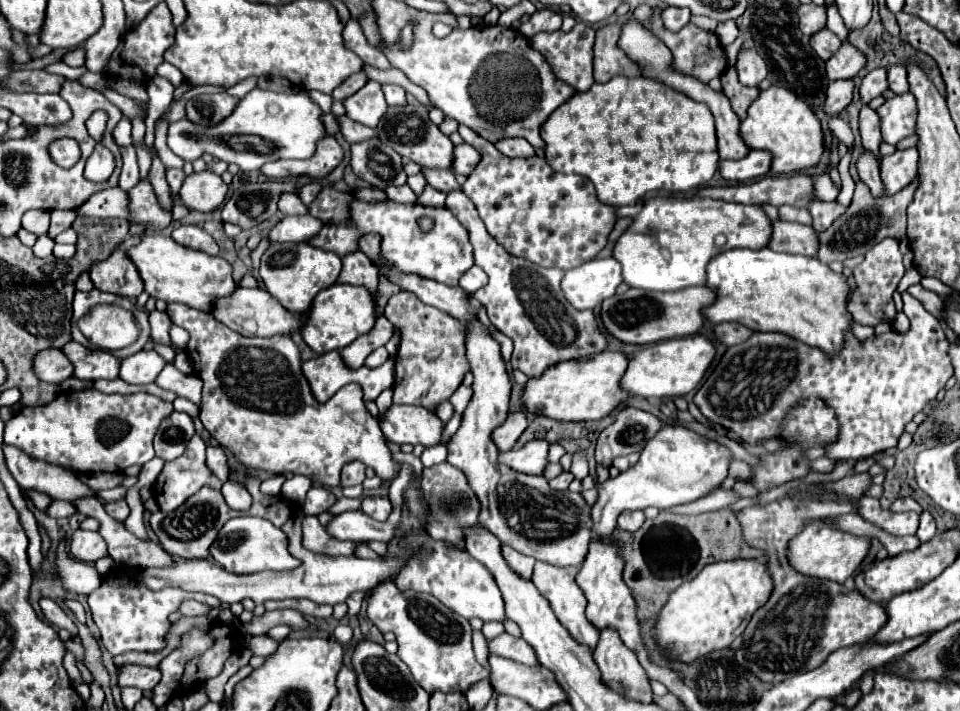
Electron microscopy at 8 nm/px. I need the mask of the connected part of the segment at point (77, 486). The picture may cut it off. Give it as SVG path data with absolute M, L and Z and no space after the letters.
M2 445L2 451L12 477L26 491L38 489L42 493L48 493L52 499L62 499L62 501L74 501L78 497L94 495L94 491L90 491L80 479L76 479L72 473L68 473L58 465L50 465L46 461L34 461L26 457L22 449L14 449L12 445Z

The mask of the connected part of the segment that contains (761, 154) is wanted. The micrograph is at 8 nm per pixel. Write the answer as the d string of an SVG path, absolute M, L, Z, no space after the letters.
M748 151L746 157L736 161L718 161L718 171L724 181L748 181L758 179L770 173L770 159L768 151Z

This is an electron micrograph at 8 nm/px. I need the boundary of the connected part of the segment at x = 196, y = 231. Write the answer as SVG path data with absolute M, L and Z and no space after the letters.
M180 225L172 231L172 239L184 247L204 251L208 255L218 255L218 245L216 241L200 227L196 225Z

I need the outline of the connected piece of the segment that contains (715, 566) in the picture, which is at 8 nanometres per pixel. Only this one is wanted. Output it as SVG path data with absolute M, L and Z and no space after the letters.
M734 559L706 565L698 577L670 593L656 623L656 639L684 663L692 663L710 651L726 649L734 641L734 633L742 631L746 617L770 599L770 589L774 589L774 583L764 561Z

